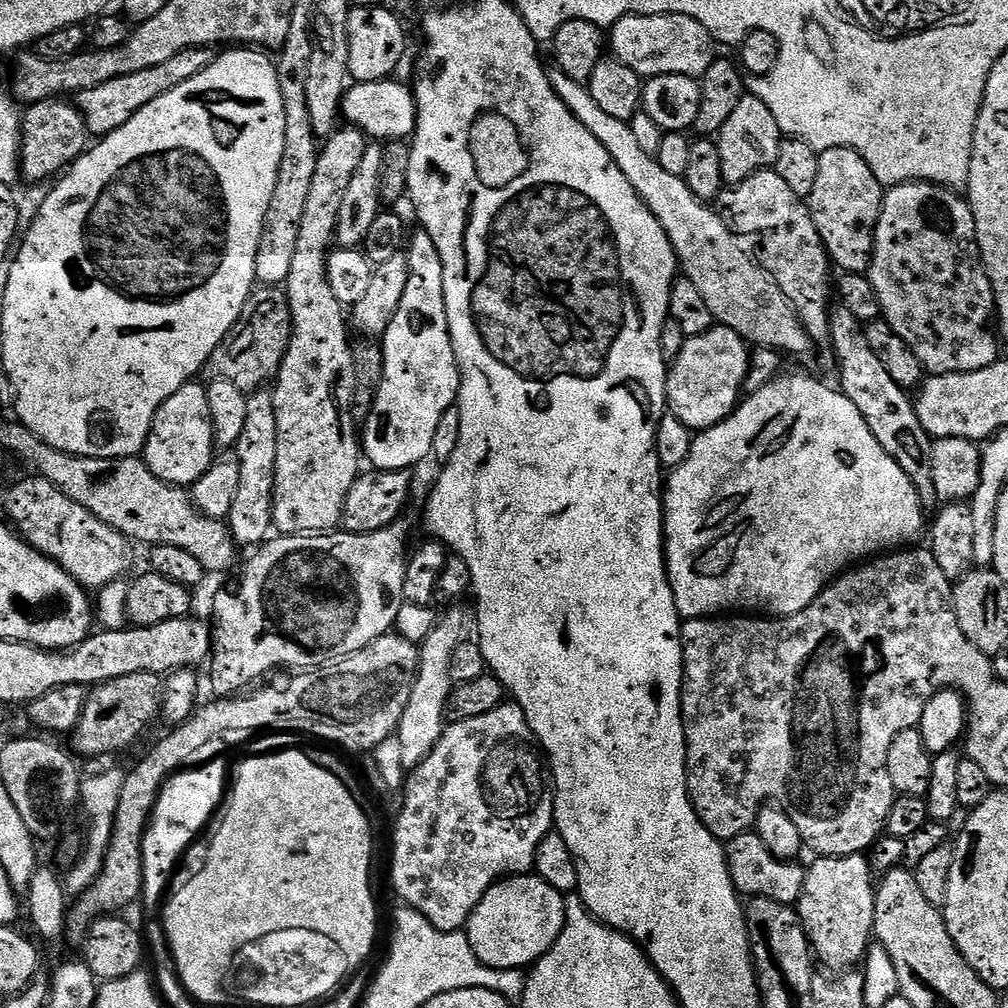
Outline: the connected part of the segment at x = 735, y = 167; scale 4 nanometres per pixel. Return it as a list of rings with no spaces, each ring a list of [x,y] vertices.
[[[745,94],[742,102],[738,102],[734,114],[730,114],[726,126],[722,126],[714,139],[718,146],[718,158],[722,161],[722,178],[725,185],[731,186],[746,182],[746,178],[755,172],[775,169],[782,133],[766,102],[754,95]]]

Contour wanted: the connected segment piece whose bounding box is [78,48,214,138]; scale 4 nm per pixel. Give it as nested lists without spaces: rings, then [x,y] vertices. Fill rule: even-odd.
[[[212,48],[182,50],[174,54],[170,62],[162,62],[162,66],[150,66],[150,70],[142,70],[139,74],[126,74],[126,78],[114,78],[114,82],[102,82],[102,86],[94,86],[94,90],[79,93],[78,111],[84,115],[88,131],[93,137],[109,136],[111,132],[130,122],[130,118],[134,118],[134,114],[138,114],[142,106],[154,102],[154,98],[162,98],[162,94],[182,86],[182,82],[194,78],[194,74],[206,70],[206,66],[210,66],[213,59]]]

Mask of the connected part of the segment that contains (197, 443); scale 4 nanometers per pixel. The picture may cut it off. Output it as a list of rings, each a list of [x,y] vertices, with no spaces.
[[[189,382],[182,390],[174,390],[154,414],[148,440],[144,444],[142,459],[144,465],[162,482],[177,486],[190,486],[198,482],[210,470],[217,455],[215,422],[208,397],[208,389],[200,382]]]

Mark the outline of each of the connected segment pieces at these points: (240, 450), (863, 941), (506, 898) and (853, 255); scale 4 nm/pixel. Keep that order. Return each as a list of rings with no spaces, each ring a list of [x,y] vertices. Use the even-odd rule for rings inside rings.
[[[271,391],[254,392],[247,399],[246,426],[243,427],[241,437],[234,447],[234,451],[238,454],[238,462],[242,466],[242,479],[238,481],[238,495],[234,498],[234,506],[226,523],[237,545],[260,546],[269,539],[274,528],[272,511],[274,510],[274,474],[278,462],[278,418]]]
[[[861,854],[859,856],[822,856],[816,859],[813,859],[813,864],[810,863],[807,865],[805,874],[804,874],[804,885],[802,886],[802,894],[800,895],[800,903],[798,905],[798,911],[800,913],[800,920],[804,923],[804,928],[808,932],[808,942],[812,946],[812,951],[814,953],[815,959],[820,960],[825,964],[825,969],[828,970],[852,970],[857,967],[856,964],[865,959],[868,954],[870,945],[874,940],[874,933],[872,927],[874,926],[874,906],[876,905],[876,889],[877,885],[872,884],[872,876],[874,877],[874,869],[870,863],[869,857],[867,855]]]
[[[537,874],[505,877],[488,888],[466,925],[466,935],[480,962],[492,969],[525,969],[552,948],[565,924],[565,895]]]
[[[831,148],[820,153],[818,179],[806,203],[820,242],[828,252],[829,261],[841,273],[867,273],[872,264],[874,234],[884,201],[885,189],[874,178],[874,170],[853,148]]]

